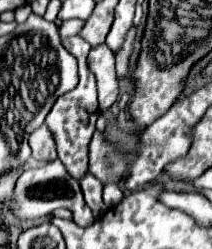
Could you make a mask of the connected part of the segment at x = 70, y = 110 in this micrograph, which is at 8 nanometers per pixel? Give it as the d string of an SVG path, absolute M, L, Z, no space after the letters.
M68 37L68 39L62 41L62 45L78 59L78 77L80 77L80 81L72 91L68 91L66 95L60 95L56 99L54 107L50 109L50 113L46 117L46 127L54 135L58 159L64 163L64 167L68 169L68 173L74 179L82 181L82 175L86 175L86 171L88 171L88 143L90 143L90 137L92 137L92 133L96 129L98 119L97 84L94 75L90 73L90 69L86 65L90 45L82 37Z

